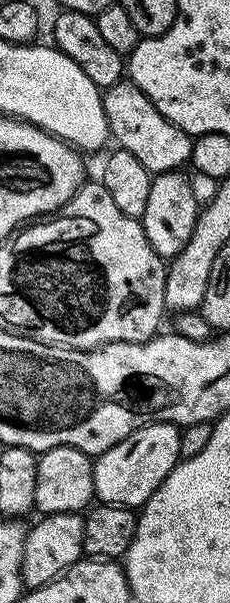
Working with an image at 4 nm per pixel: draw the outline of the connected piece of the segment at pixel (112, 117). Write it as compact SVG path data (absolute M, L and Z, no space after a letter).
M120 81L102 92L103 108L107 118L107 130L112 140L116 139L122 150L133 153L141 165L151 172L152 176L166 171L177 171L186 168L191 161L192 136L186 135L177 125L173 125L141 93L134 81Z

